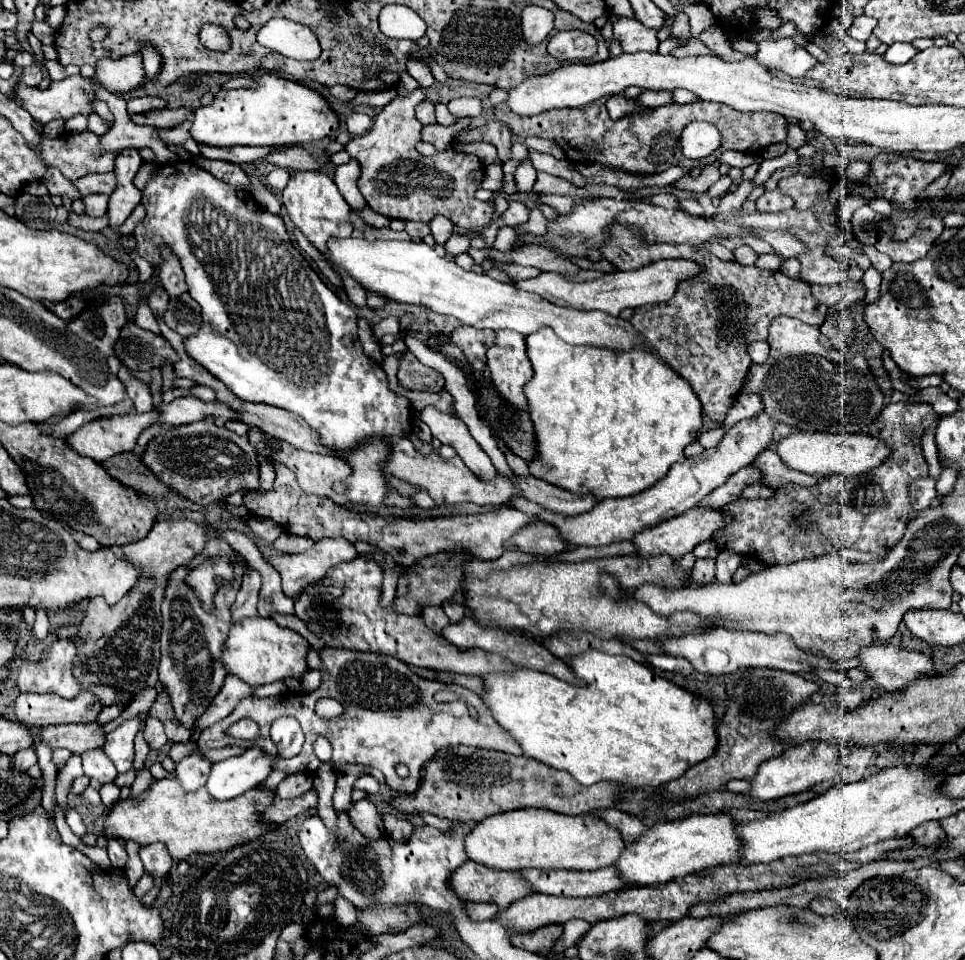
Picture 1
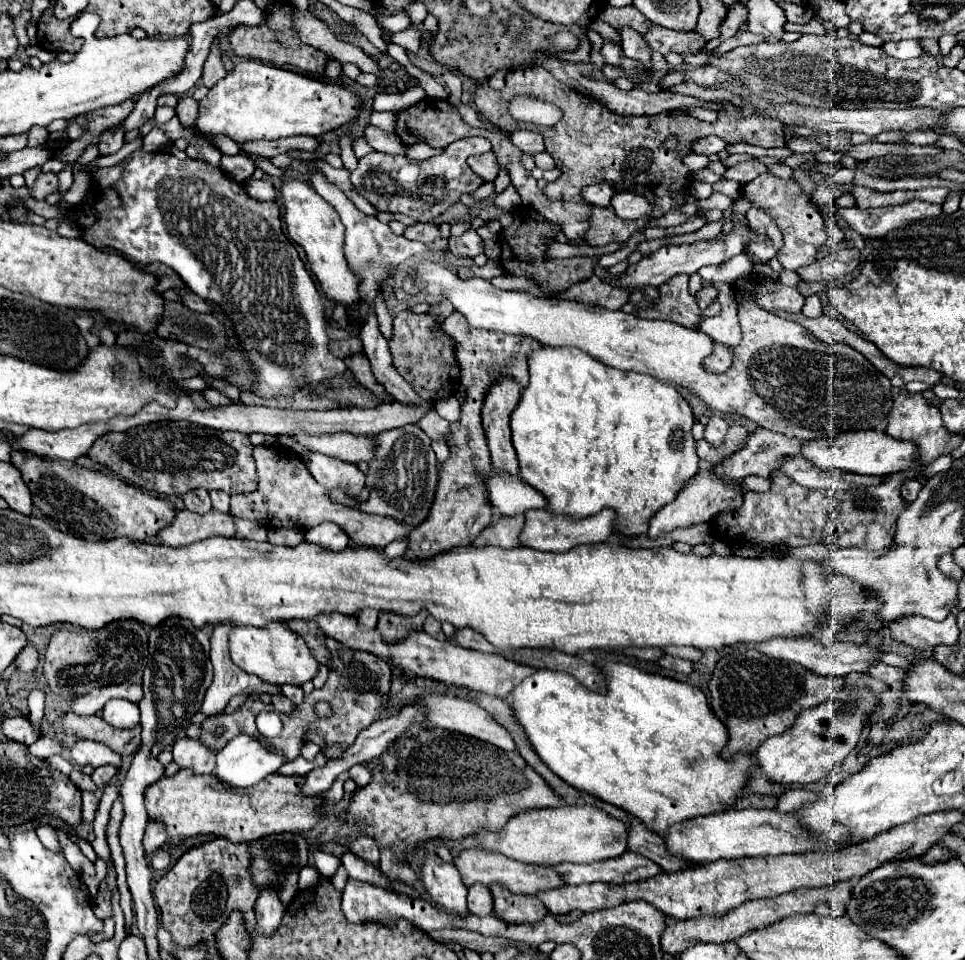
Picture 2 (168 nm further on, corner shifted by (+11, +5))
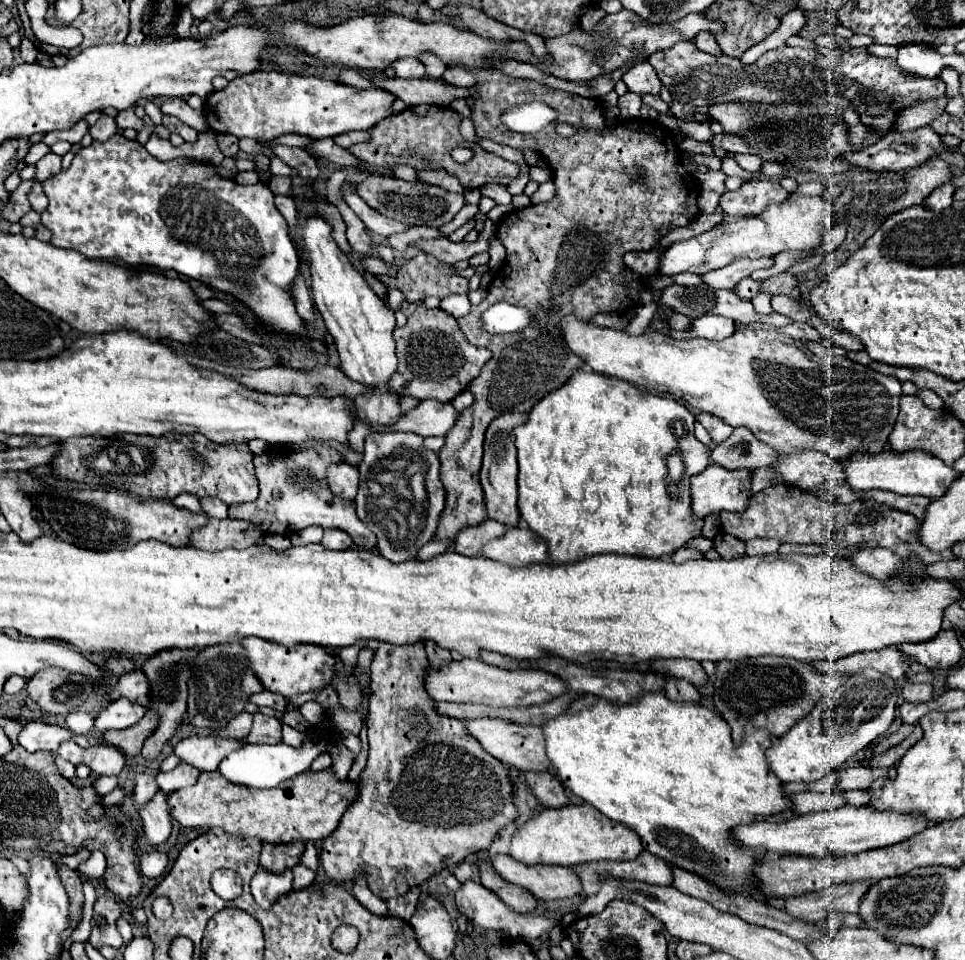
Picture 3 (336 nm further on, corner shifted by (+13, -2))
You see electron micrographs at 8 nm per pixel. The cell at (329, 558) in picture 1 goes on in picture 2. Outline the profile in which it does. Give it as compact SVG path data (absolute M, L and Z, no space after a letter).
M321 524L321 526L315 526L311 530L305 532L305 542L309 544L321 544L325 550L331 550L331 552L339 552L339 550L345 550L349 546L349 536L337 528L337 524Z

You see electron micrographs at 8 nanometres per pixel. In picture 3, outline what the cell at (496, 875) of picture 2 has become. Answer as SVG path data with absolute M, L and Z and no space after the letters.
M513 824L506 826L499 832L493 843L487 850L487 861L493 865L493 869L509 883L515 883L519 887L525 887L527 891L531 891L537 899L571 899L583 893L583 885L579 875L571 869L571 867L561 867L561 865L535 865L529 867L525 863L515 861L513 857L509 857L509 845L512 840L516 828Z

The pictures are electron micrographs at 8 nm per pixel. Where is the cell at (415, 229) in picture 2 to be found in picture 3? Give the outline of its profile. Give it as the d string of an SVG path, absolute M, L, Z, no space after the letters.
M489 219L485 221L485 229L483 233L477 237L475 243L467 243L467 241L459 241L459 243L453 243L449 241L447 237L441 237L441 239L421 239L417 241L417 247L427 253L427 255L435 255L437 259L441 259L443 263L449 263L449 265L455 265L459 261L465 261L465 259L471 259L475 253L483 253L489 249L487 245L487 239L489 235L495 233L495 223Z

